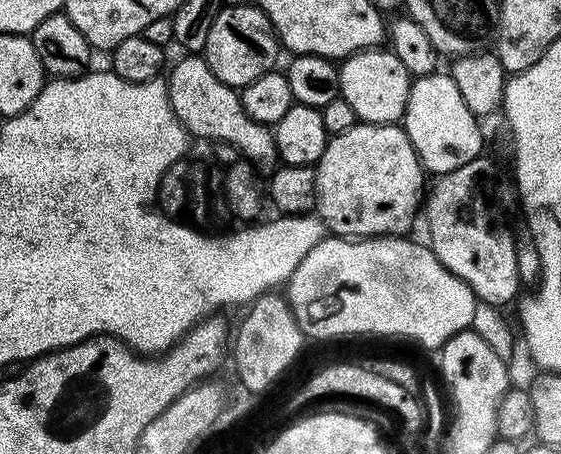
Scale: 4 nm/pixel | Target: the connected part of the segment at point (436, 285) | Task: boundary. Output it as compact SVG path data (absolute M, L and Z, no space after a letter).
M327 236L320 244L316 244L316 248L312 248L312 252L308 252L308 256L304 256L304 260L300 260L296 272L292 272L290 281L285 283L284 297L289 302L290 311L294 314L303 335L310 337L311 334L314 338L342 338L345 334L395 334L398 338L411 338L412 341L419 342L420 345L434 351L441 348L449 338L456 336L460 331L473 327L474 313L479 305L472 288L468 288L464 280L452 276L452 272L448 272L448 268L440 264L440 260L429 245L422 243L421 246L420 243L413 242L410 236L379 236L361 240L351 240L345 236Z

